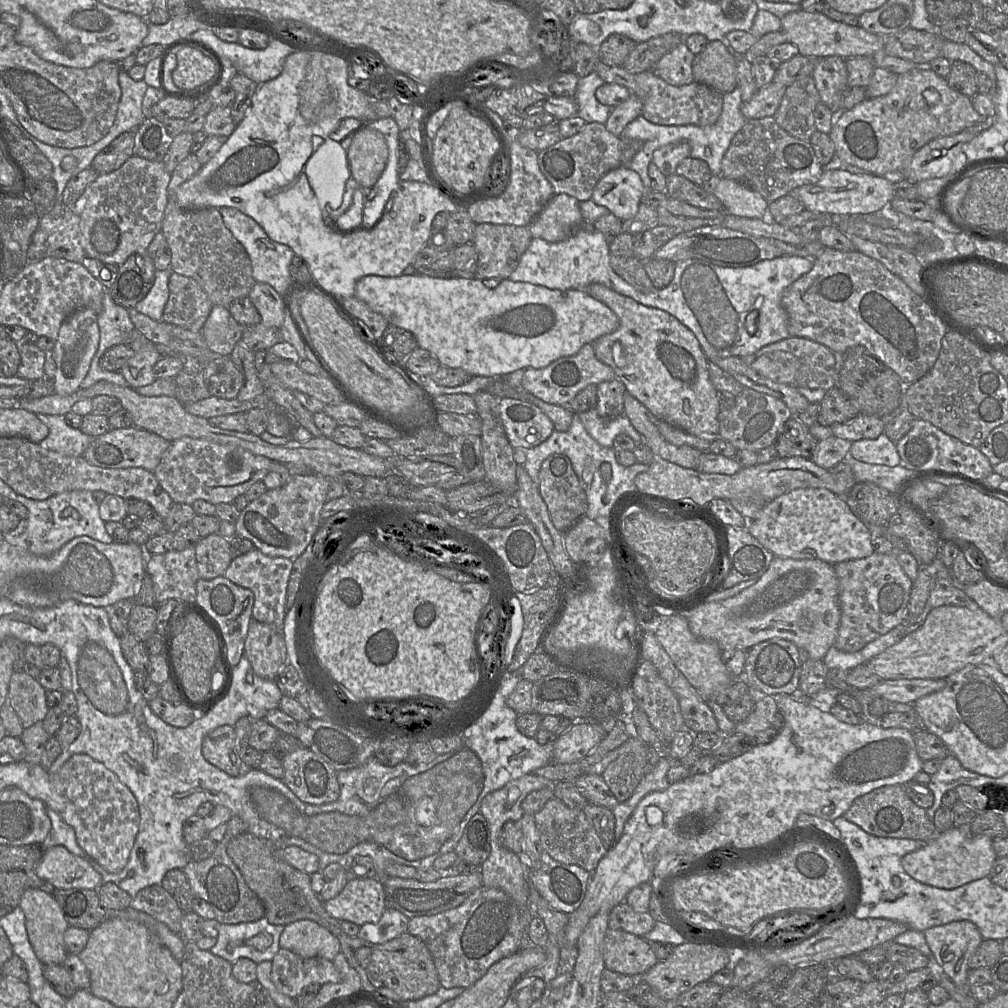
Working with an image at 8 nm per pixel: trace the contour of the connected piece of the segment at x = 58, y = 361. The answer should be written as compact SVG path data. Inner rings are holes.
M91 308L77 310L63 321L53 348L55 360L53 383L55 394L67 396L80 388L98 349L99 338L98 315Z

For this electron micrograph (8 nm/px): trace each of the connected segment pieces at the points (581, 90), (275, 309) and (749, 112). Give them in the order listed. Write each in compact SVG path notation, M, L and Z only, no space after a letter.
M593 71L585 77L579 78L575 101L578 106L578 115L586 123L599 122L605 124L612 108L601 104L596 98L596 90L605 82Z
M256 282L248 297L260 315L260 323L280 329L285 318L282 296L272 286Z
M771 82L758 88L752 99L742 104L742 114L747 120L769 116L773 117L786 89L786 85L777 82Z

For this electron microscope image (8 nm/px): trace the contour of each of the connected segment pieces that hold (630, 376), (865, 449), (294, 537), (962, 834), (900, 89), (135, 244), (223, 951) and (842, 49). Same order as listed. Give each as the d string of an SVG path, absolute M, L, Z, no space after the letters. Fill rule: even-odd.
M592 283L586 291L607 305L619 318L619 326L593 342L596 358L610 366L626 388L626 392L641 402L656 420L663 420L699 437L718 437L718 415L721 406L707 370L708 359L696 336L678 319L666 311L638 303L600 284Z
M884 433L874 440L862 439L852 442L849 454L867 464L895 467L901 463L896 443Z
M292 474L287 484L275 489L267 489L260 497L249 502L241 511L235 523L236 535L250 540L254 548L269 557L285 557L294 560L311 543L321 525L321 510L326 503L329 478L318 474Z
M953 826L920 849L904 855L901 863L904 870L920 883L939 889L954 889L989 876L996 858L991 837L974 835L969 826Z
M929 66L919 67L898 75L894 88L887 95L869 97L835 116L829 133L835 146L835 158L831 165L852 173L902 176L914 154L924 145L936 138L960 133L980 121L981 115L974 108L970 97L951 88L947 79Z
M135 154L117 170L100 174L86 187L73 206L73 211L80 218L81 245L85 255L106 264L120 266L132 254L147 251L155 235L161 231L164 211L169 200L170 180L171 173L166 170L163 161L150 161Z
M266 917L254 922L220 924L217 942L210 952L232 964L240 958L248 958L256 964L272 961L280 949L279 941L284 928L283 925L270 924ZM258 934L272 936L272 944L265 951L251 945L251 939Z
M803 9L790 12L781 18L781 30L786 34L787 41L796 45L803 56L839 56L848 59L884 54L884 36L870 33L859 25L851 26L832 20L820 12L808 12Z

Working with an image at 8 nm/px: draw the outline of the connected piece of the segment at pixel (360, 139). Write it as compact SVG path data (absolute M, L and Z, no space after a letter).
M364 124L354 135L347 158L351 175L359 186L372 187L380 178L389 158L384 135Z

